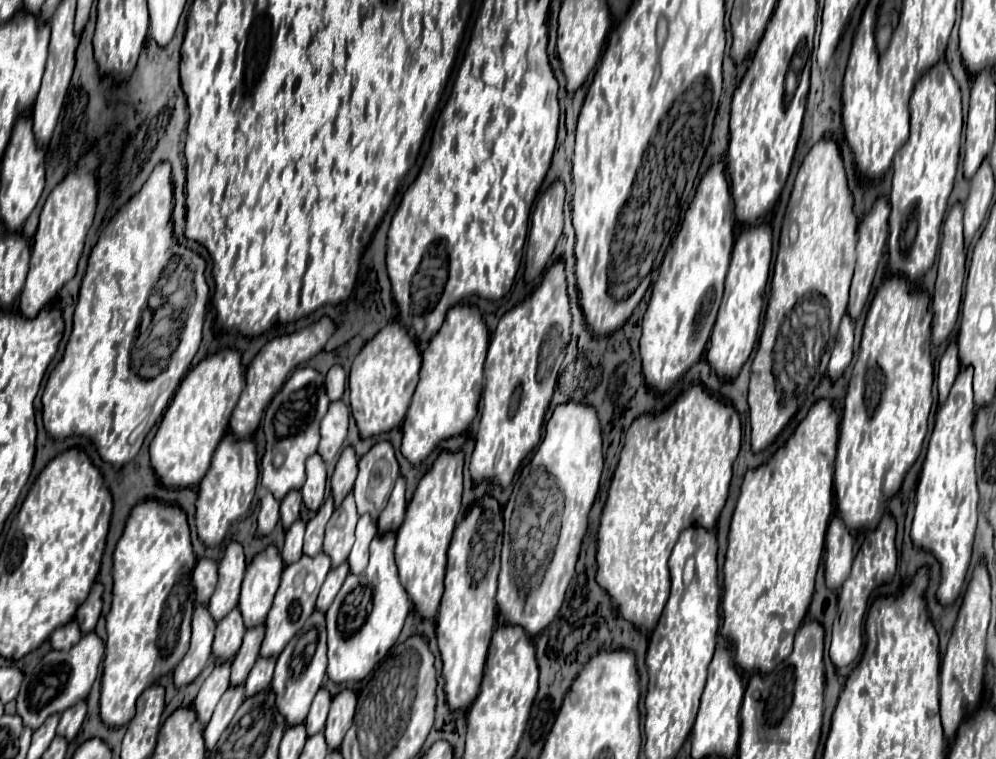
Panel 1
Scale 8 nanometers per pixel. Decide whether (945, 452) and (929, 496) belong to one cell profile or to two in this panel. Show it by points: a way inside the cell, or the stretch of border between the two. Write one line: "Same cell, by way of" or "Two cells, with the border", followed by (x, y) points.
Same cell, by way of (940, 476)

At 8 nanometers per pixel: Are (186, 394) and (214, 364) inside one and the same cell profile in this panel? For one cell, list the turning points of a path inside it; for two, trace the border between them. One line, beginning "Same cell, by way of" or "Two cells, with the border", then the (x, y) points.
Same cell, by way of (188, 382)

